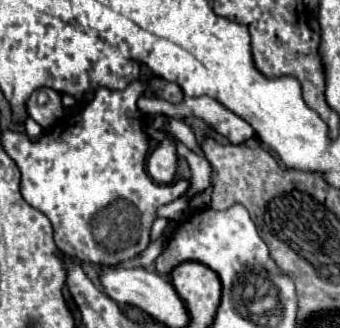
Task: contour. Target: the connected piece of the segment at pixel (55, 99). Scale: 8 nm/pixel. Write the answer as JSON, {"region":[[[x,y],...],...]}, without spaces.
{"region":[[[45,89],[45,93],[49,95],[49,103],[39,105],[37,93],[33,93],[27,101],[27,113],[31,119],[35,119],[41,127],[45,127],[49,131],[63,117],[63,105],[61,105],[61,93],[53,91],[53,89]]]}

